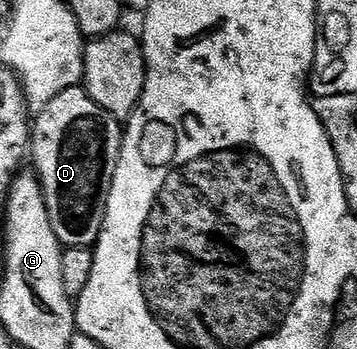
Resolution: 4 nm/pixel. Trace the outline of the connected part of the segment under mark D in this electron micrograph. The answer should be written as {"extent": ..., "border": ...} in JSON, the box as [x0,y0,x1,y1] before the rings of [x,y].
{"extent":[31,85,122,248],"border":[[[78,85],[59,93],[36,116],[31,127],[31,155],[37,158],[36,174],[45,190],[47,213],[51,217],[51,229],[59,237],[62,248],[88,247],[96,244],[97,238],[105,229],[107,201],[115,177],[115,169],[121,156],[122,124],[114,115],[107,113]]]}

